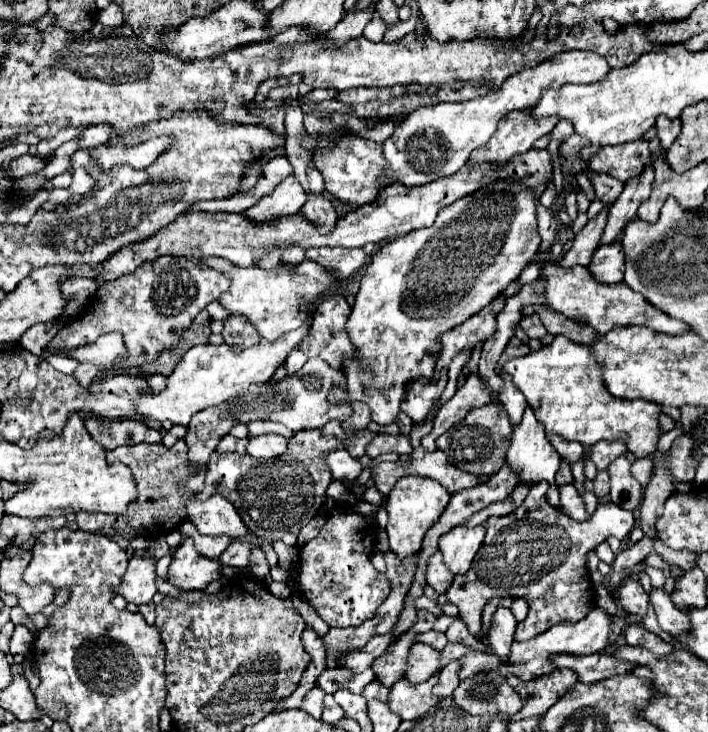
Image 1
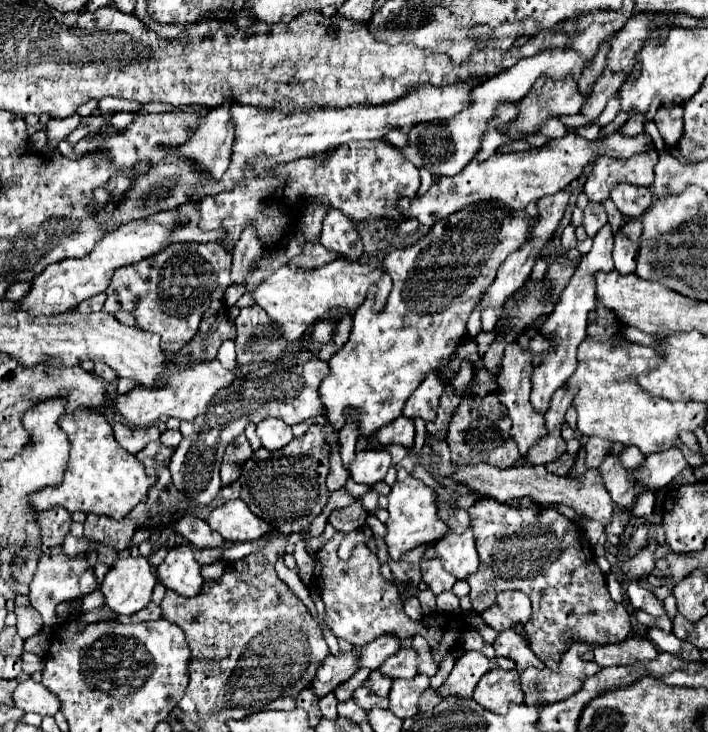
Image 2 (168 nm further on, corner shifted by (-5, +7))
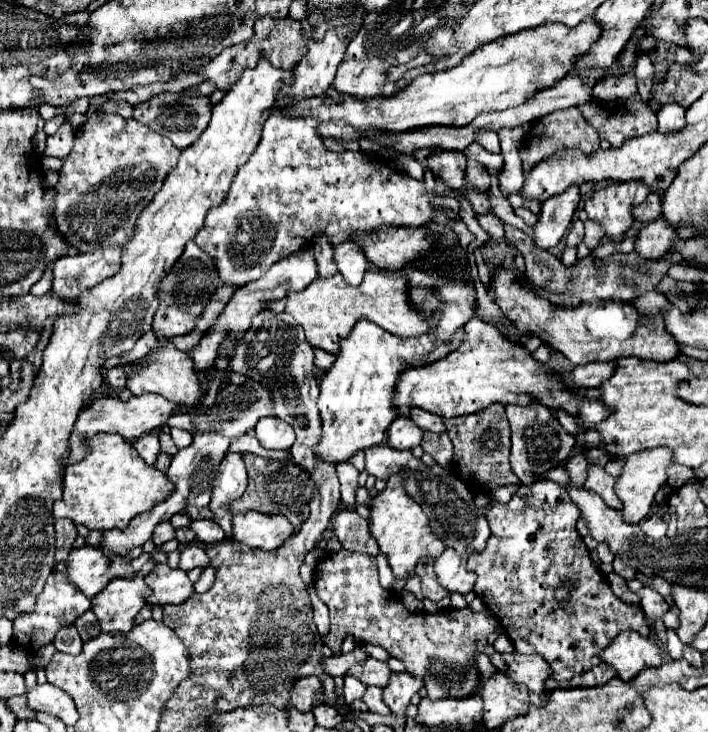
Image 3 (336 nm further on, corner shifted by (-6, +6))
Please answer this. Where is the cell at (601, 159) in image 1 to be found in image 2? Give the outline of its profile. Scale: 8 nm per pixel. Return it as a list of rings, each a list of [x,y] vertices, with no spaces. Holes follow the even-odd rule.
[[[646,150],[622,160],[602,156],[592,166],[584,184],[584,192],[592,202],[602,202],[610,196],[610,188],[618,182],[650,186],[654,182],[656,162],[658,154],[654,150]]]

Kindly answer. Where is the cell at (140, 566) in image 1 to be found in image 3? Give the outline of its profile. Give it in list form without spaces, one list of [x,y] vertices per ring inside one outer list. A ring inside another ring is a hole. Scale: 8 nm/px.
[[[141,573],[133,579],[113,579],[91,599],[91,611],[95,613],[101,631],[131,631],[135,615],[145,607],[143,597],[147,591]]]

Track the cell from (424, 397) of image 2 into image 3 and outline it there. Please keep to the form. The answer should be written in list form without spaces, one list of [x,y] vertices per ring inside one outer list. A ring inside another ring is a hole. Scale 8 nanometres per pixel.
[[[413,409],[411,411],[411,419],[415,421],[417,427],[425,429],[425,431],[433,431],[433,433],[445,433],[445,427],[443,427],[443,419],[439,415],[433,415],[429,411],[423,411],[423,409]]]

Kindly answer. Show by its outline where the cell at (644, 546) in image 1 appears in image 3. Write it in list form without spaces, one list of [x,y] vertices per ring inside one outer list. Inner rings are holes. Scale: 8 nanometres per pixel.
[[[655,511],[655,513],[651,513],[651,515],[641,523],[641,529],[643,529],[643,533],[645,533],[645,535],[659,539],[659,537],[666,535],[667,523],[665,523],[665,521],[663,521],[663,517]]]

